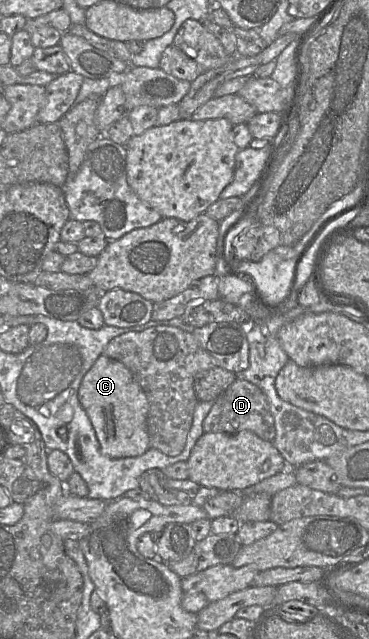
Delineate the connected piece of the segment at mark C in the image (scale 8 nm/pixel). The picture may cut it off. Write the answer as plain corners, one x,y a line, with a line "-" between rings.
101,354
84,375
78,399
92,422
104,455
115,459
136,457
150,448
147,430
149,402
133,374
123,363

